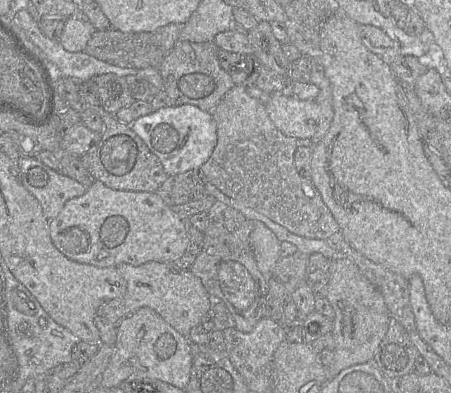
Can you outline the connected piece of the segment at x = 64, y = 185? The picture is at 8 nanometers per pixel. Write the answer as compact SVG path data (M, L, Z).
M20 156L18 168L20 182L38 200L48 221L59 215L67 201L84 195L87 190L83 184L47 167L35 157Z

